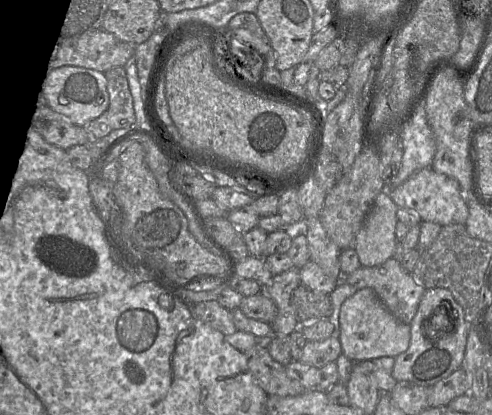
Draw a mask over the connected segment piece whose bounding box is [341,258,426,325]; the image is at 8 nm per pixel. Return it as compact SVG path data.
M390 258L381 265L373 267L360 266L355 272L344 276L343 280L357 290L373 289L386 308L401 322L410 325L418 309L425 288L417 281L413 274L408 273L395 258Z

